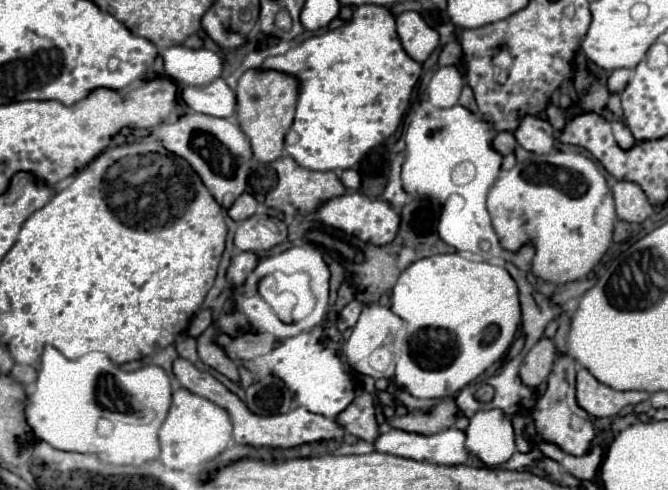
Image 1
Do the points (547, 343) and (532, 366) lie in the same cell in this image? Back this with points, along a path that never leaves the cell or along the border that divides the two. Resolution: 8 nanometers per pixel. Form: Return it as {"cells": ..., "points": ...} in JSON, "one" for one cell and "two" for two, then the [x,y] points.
{"cells":"one","points":[[535,354]]}

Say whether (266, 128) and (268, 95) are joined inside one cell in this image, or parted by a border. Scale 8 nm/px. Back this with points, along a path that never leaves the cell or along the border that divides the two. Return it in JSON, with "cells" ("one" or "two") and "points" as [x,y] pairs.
{"cells":"one","points":[[263,112]]}

